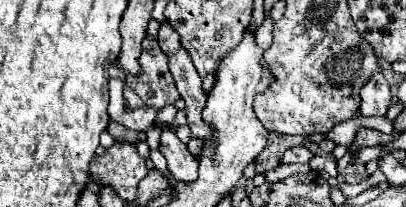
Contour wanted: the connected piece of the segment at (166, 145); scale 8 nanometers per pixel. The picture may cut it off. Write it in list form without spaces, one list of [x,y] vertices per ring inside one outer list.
[[[162,126],[160,152],[168,160],[168,170],[178,182],[190,184],[198,178],[198,162],[192,158],[186,144],[182,144],[168,126]]]

